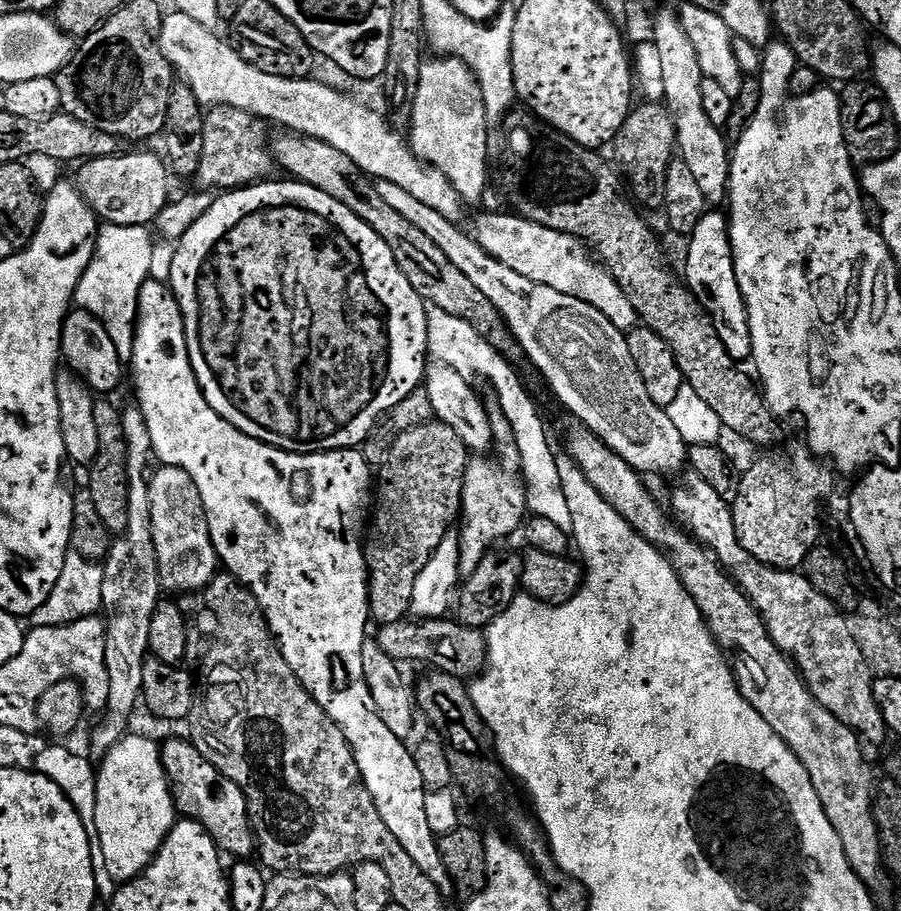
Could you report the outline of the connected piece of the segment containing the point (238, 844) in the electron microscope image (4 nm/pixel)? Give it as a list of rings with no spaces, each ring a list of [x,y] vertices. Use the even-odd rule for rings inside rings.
[[[191,739],[163,741],[160,757],[168,775],[168,784],[172,788],[172,799],[176,801],[176,811],[181,817],[198,822],[214,838],[216,847],[221,853],[232,855],[232,858],[248,858],[257,851],[256,834],[248,820],[248,807],[242,790],[230,778],[226,778],[196,749]]]

